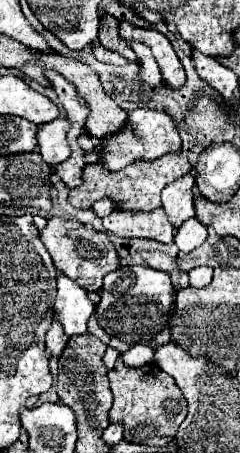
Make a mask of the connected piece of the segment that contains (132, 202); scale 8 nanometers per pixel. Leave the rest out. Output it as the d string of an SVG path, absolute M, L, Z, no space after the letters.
M182 153L164 155L164 157L160 157L156 161L148 161L148 163L132 163L118 173L104 171L104 167L96 167L96 163L92 163L92 165L84 167L82 185L76 189L70 189L68 201L70 201L70 205L74 205L78 209L88 209L100 199L110 199L114 203L114 211L126 211L126 213L152 211L152 209L160 207L160 191L168 183L190 173L190 169L192 167L188 161L184 161Z

